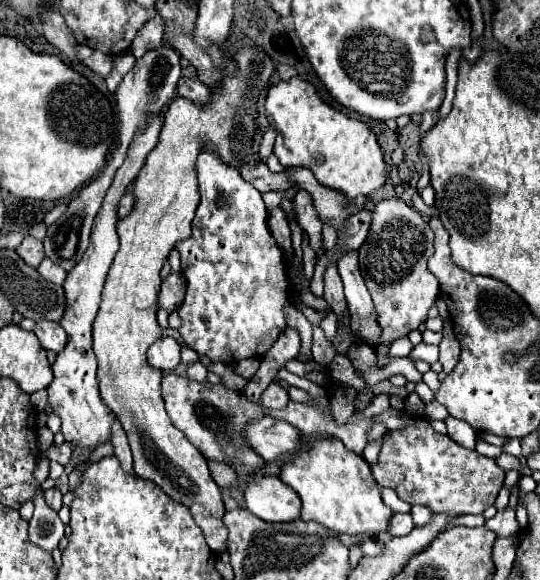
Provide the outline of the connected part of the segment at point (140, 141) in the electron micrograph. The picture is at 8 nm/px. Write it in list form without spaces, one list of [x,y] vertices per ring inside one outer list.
[[[154,115],[154,119],[150,123],[146,123],[146,127],[136,133],[136,137],[128,149],[126,161],[116,171],[116,177],[114,177],[108,193],[102,201],[102,207],[94,219],[90,245],[88,245],[82,261],[74,269],[68,271],[66,281],[64,281],[66,311],[64,311],[62,319],[58,321],[58,325],[62,325],[62,329],[66,331],[68,343],[66,343],[64,351],[58,353],[58,361],[54,361],[54,365],[52,365],[54,379],[48,385],[48,401],[50,401],[52,411],[58,413],[62,419],[64,439],[76,443],[78,447],[86,447],[86,449],[94,449],[94,447],[110,441],[110,427],[114,421],[114,413],[102,403],[102,397],[98,391],[98,379],[96,379],[98,361],[92,351],[92,323],[94,323],[98,307],[100,307],[100,293],[104,287],[106,273],[112,265],[116,251],[118,251],[118,235],[116,235],[118,215],[116,215],[116,211],[118,211],[118,203],[120,203],[122,195],[128,191],[128,185],[140,173],[140,169],[146,161],[146,155],[158,143],[160,129],[162,129],[162,121],[158,115]]]

